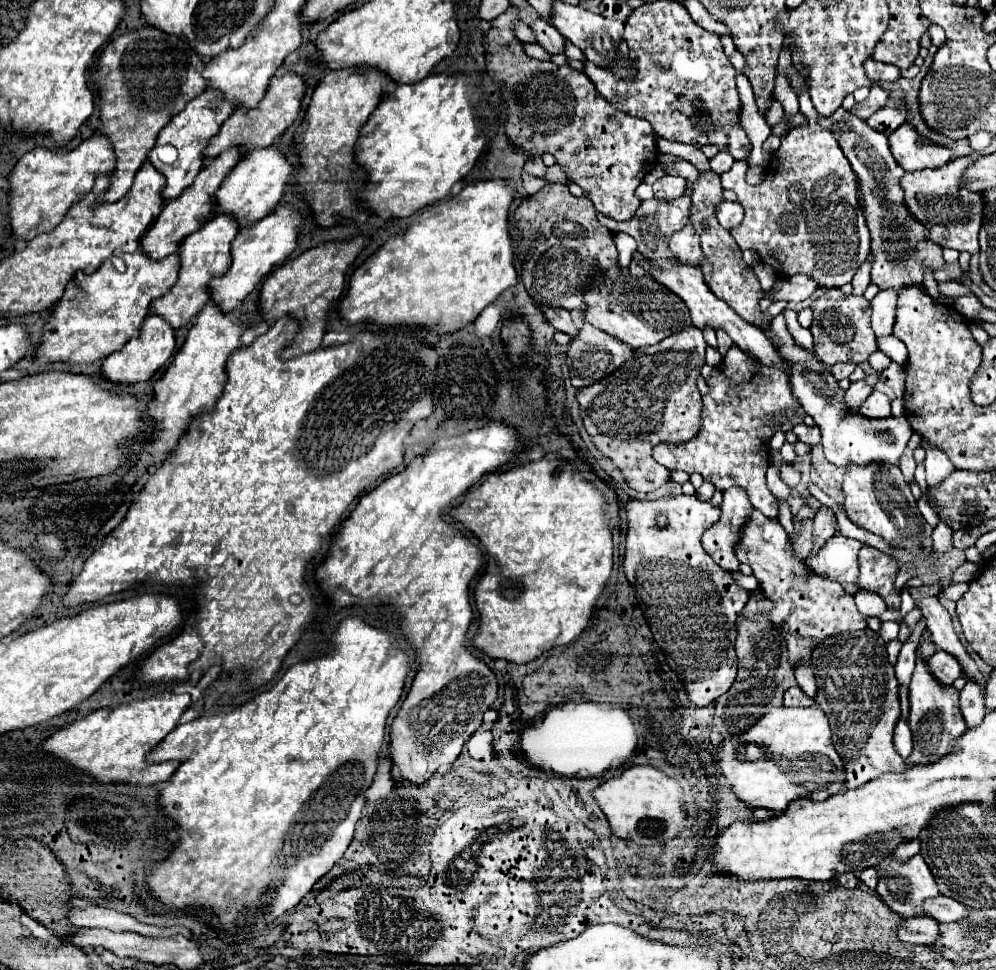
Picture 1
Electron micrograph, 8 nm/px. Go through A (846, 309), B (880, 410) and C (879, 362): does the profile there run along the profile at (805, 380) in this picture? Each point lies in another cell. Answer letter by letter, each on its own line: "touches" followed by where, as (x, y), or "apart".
A: touches (818, 358)
B: touches (872, 418)
C: apart

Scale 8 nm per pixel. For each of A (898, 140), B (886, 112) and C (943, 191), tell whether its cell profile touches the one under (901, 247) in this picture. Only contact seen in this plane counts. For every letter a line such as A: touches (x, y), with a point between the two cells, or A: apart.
A: touches (893, 156)
B: touches (876, 129)
C: touches (913, 216)

